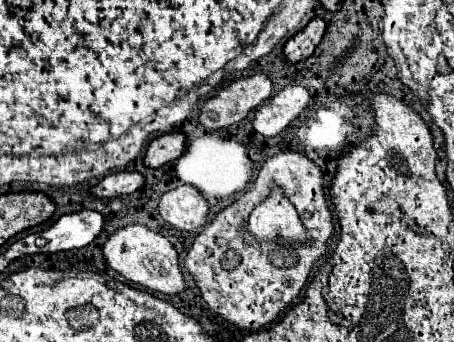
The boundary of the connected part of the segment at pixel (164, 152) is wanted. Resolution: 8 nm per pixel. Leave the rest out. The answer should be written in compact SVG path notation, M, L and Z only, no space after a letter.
M168 133L154 139L144 155L144 165L150 169L158 169L174 159L178 159L186 149L186 137L182 133Z

